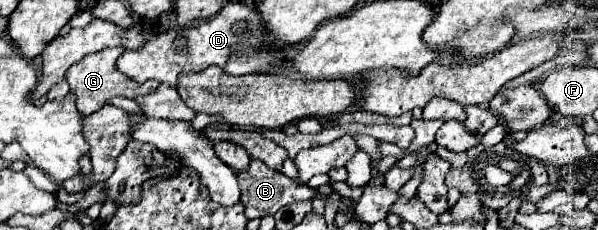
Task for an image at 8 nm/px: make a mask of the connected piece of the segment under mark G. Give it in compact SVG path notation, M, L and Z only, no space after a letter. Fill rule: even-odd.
M110 47L110 49L102 49L98 53L92 53L92 55L86 55L82 59L82 63L76 63L72 65L68 71L66 71L66 81L70 85L70 91L76 95L76 105L78 105L78 111L84 113L84 115L90 115L94 111L98 111L106 99L118 95L118 97L136 97L136 95L148 95L152 93L160 83L156 80L148 80L142 85L132 85L132 79L122 75L118 69L116 69L116 59L124 53L122 47Z

